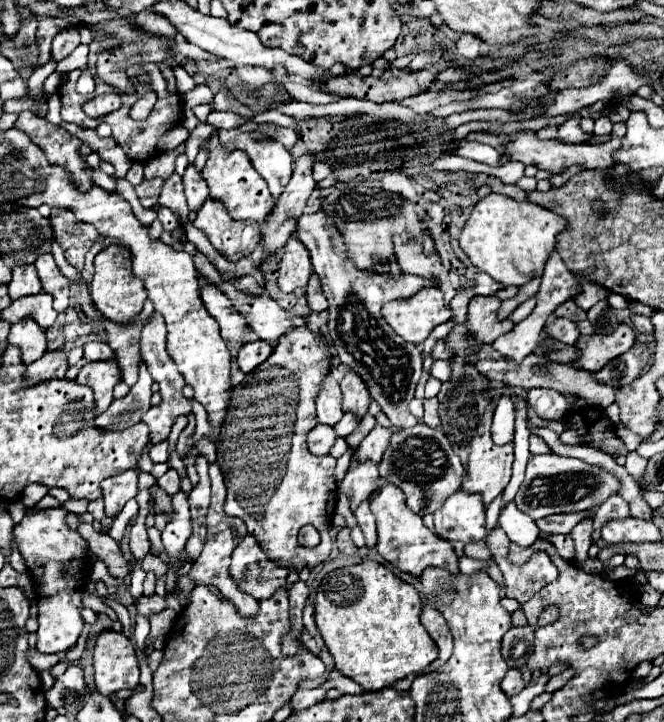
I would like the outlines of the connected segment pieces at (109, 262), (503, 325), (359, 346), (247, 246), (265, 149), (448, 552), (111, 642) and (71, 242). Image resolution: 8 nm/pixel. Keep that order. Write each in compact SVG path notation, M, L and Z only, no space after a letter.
M111 243L95 257L95 275L91 281L91 297L97 307L97 311L115 323L129 323L141 309L147 299L143 281L133 277L131 273L131 253L127 247Z
M495 295L471 297L469 301L469 331L479 343L493 343L499 335L513 329L511 321L499 321L497 313L501 299Z
M325 211L303 213L297 217L295 235L309 249L313 269L319 273L323 293L329 301L329 335L341 363L349 365L349 369L365 379L371 397L381 405L383 413L395 427L407 427L413 417L407 409L407 403L413 399L415 385L421 377L423 357L417 345L407 343L397 333L393 333L393 329L381 317L381 307L385 301L395 297L413 295L417 289L433 287L433 281L425 281L417 275L405 275L401 271L379 275L357 269L355 261L345 249L345 237L339 233L333 217L329 217Z
M207 197L207 201L201 205L193 225L205 231L215 249L219 249L231 261L253 253L263 243L259 223L235 221L225 205L213 197Z
M241 133L231 143L225 143L225 147L247 151L253 167L267 181L269 191L277 201L281 189L289 183L289 177L293 173L293 161L289 151L279 141L253 141L247 133Z
M379 477L379 485L381 487L377 489L377 493L373 493L369 499L371 511L373 511L375 521L377 521L377 545L375 545L375 549L389 563L397 565L401 571L411 573L415 577L419 577L421 571L429 565L443 567L451 573L457 573L459 571L457 555L455 555L451 543L441 539L441 537L435 537L435 533L425 527L423 519L407 507L405 493L397 485L385 481L385 477Z
M103 631L93 651L95 685L101 695L133 689L139 683L139 663L133 643L117 631Z
M57 209L51 213L51 227L53 227L55 239L63 247L67 261L75 269L81 271L85 253L89 251L91 243L97 239L97 231L91 225L77 223L77 221L69 223L69 221L73 221L73 217L69 217L69 211L65 211L65 209Z

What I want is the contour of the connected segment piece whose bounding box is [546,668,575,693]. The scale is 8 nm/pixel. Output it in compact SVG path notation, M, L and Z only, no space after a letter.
M566 669L562 674L552 676L546 685L546 691L552 693L563 687L571 678L575 676L572 669Z

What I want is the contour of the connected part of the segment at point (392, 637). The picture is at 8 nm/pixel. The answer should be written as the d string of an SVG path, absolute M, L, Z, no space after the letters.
M363 561L359 565L327 573L315 597L315 623L329 653L333 655L335 669L359 683L365 691L377 691L393 685L407 675L417 675L437 657L435 641L423 629L419 617L421 599L415 587L401 581L391 569L377 561Z

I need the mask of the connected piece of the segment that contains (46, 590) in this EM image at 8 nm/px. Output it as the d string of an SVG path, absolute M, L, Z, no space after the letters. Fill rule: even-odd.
M29 509L21 523L15 525L15 543L27 559L27 571L33 573L33 587L37 589L37 603L39 603L39 629L37 629L37 649L41 653L65 653L71 649L81 631L81 587L89 571L89 563L85 561L83 553L87 545L77 531L67 529L63 509ZM61 569L67 571L67 577L61 577Z

